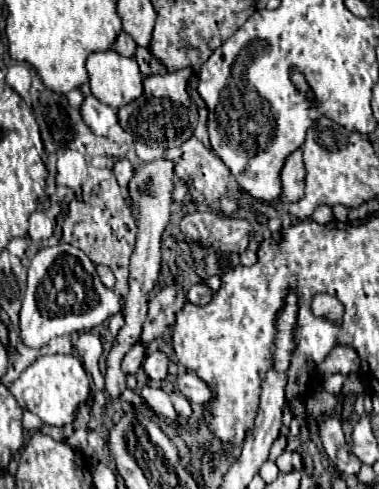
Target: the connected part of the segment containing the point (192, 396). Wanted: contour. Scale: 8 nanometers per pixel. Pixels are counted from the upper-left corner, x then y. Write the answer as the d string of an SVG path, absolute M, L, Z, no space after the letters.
M179 371L179 375L175 377L175 389L197 405L203 405L211 399L211 389L191 371Z

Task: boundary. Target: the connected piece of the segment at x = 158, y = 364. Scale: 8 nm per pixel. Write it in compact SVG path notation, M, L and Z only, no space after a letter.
M151 351L143 361L143 371L147 373L151 383L161 383L167 377L167 355L161 351Z

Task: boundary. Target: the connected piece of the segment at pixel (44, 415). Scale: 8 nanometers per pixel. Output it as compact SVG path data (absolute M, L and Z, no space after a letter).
M41 355L35 363L31 363L17 381L11 383L11 393L17 403L39 415L39 419L53 427L65 427L73 423L73 413L77 405L85 403L89 397L89 379L75 355Z

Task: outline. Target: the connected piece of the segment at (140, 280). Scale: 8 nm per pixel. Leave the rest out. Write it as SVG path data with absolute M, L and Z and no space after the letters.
M157 157L153 161L141 163L135 169L135 173L129 181L129 187L127 187L127 195L133 201L133 209L137 215L139 231L137 231L137 245L135 245L135 251L131 255L131 265L129 265L129 295L125 297L125 309L123 309L125 325L121 327L121 331L115 337L113 347L105 355L105 359L107 359L105 391L109 393L111 399L117 399L121 395L121 391L125 389L125 375L121 371L121 361L123 361L125 353L141 339L141 327L147 317L147 299L149 299L149 293L155 289L155 283L159 277L159 263L161 263L159 239L171 217L173 189L175 189L173 169L175 169L173 159L167 159L167 157Z

